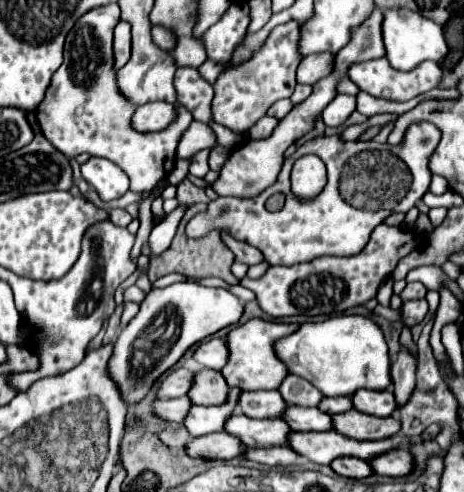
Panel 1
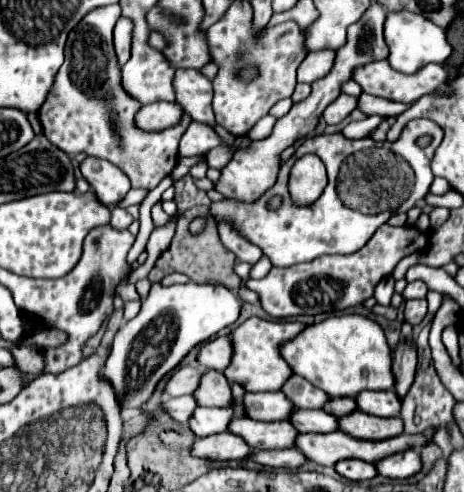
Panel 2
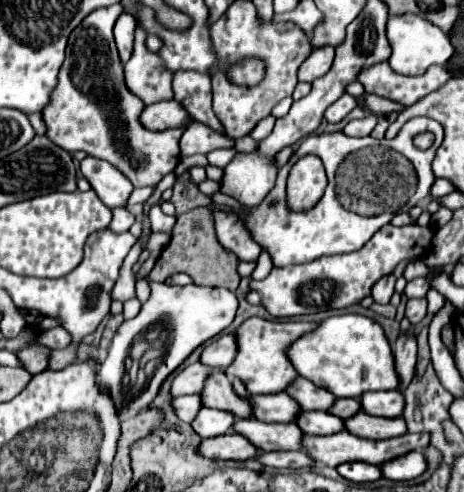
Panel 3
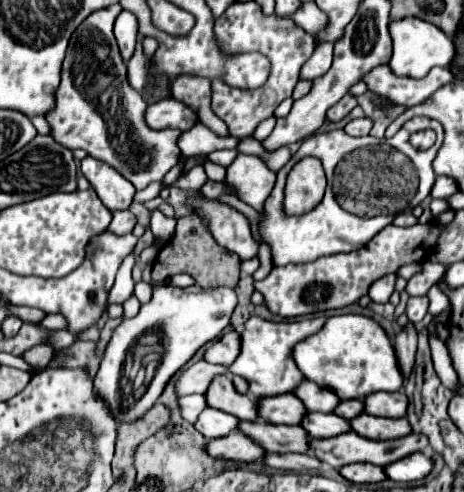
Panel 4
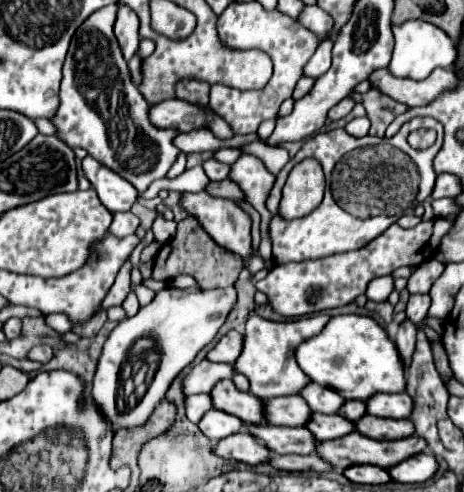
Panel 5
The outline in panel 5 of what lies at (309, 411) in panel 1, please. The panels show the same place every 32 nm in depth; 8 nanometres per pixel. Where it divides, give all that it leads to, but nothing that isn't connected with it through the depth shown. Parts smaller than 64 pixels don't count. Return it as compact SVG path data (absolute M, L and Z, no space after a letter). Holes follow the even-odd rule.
M314 414L306 428L312 430L312 434L316 436L318 442L336 440L340 436L348 436L352 430L356 432L356 424L344 420L344 416L340 416L340 414L332 414L332 416L328 416L328 414Z

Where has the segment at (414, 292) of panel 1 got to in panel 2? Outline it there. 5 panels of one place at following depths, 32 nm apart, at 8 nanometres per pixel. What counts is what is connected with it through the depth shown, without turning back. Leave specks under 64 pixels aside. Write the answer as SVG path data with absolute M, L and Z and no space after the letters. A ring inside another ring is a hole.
M414 280L414 282L410 282L410 284L404 288L402 296L404 296L406 300L410 300L410 298L426 298L426 292L428 292L428 286L426 286L424 282L420 282L420 280Z

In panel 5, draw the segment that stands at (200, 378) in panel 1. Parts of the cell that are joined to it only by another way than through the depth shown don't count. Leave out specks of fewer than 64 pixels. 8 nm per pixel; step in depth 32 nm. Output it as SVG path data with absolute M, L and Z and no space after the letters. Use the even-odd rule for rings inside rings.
M222 380L214 386L212 402L214 408L238 416L246 424L264 424L264 400L252 396L250 392L242 392L236 388L232 380Z

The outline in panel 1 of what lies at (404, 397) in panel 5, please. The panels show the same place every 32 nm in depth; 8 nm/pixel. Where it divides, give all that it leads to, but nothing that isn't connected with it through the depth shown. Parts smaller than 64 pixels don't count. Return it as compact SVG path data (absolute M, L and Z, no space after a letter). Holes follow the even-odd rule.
M360 390L352 396L352 402L358 412L372 416L392 416L398 410L392 390Z

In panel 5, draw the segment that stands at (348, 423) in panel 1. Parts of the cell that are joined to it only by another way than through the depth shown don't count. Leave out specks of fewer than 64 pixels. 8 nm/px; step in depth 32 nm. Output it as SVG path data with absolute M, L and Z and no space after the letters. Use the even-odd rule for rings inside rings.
M362 416L356 422L356 430L374 440L398 440L412 436L414 424L412 420L390 420L390 418L376 418L376 416Z

